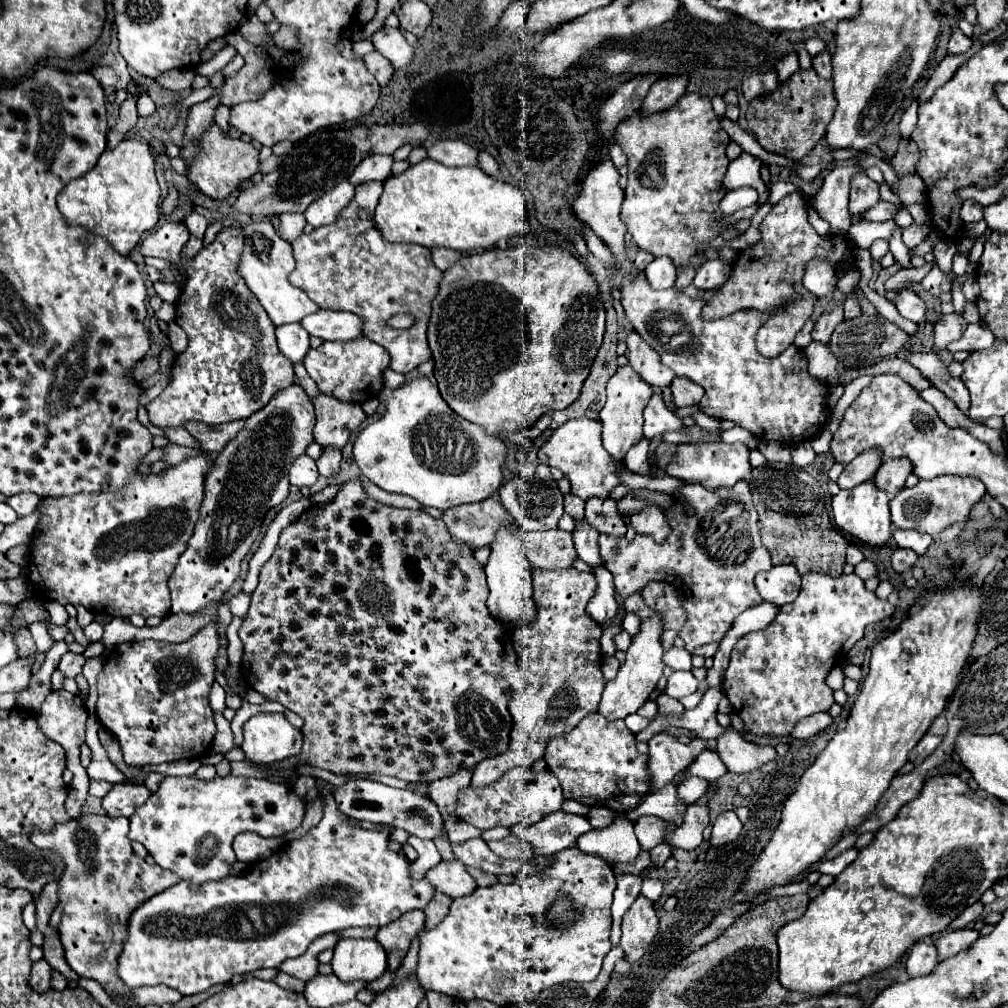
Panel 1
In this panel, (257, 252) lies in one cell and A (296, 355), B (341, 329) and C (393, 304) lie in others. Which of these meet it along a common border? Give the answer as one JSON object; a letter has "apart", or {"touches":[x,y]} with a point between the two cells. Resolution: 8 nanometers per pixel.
{"A":{"touches":[287,323]},"B":{"touches":[308,315]},"C":{"touches":[296,285]}}

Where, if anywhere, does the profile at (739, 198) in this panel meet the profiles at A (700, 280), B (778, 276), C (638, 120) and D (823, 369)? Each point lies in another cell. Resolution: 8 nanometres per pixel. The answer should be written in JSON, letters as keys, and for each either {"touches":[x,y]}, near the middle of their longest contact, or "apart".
{"A":"apart","B":"apart","C":{"touches":[719,202]},"D":"apart"}

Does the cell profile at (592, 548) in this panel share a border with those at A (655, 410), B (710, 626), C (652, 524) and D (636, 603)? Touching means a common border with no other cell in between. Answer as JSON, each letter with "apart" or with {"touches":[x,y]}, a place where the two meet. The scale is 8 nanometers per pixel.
{"A":"apart","B":{"touches":[599,551]},"C":"apart","D":"apart"}

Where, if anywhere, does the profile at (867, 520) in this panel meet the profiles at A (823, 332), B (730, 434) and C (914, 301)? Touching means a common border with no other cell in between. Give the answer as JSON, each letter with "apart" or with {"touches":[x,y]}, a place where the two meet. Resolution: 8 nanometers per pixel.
{"A":"apart","B":"apart","C":"apart"}

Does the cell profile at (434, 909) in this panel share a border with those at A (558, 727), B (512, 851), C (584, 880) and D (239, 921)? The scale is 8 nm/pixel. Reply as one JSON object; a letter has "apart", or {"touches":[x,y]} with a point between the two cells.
{"A":"apart","B":"apart","C":{"touches":[442,919]},"D":{"touches":[430,899]}}

